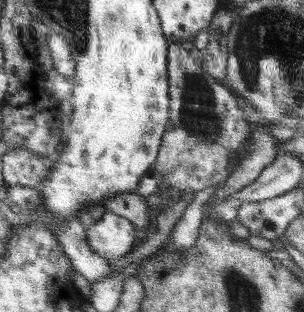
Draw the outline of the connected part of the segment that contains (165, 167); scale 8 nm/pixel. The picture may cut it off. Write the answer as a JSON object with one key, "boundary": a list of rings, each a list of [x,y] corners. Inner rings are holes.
{"boundary":[[[172,43],[167,48],[167,73],[171,83],[171,122],[163,134],[159,160],[153,166],[154,172],[164,174],[162,181],[183,192],[200,192],[208,186],[224,182],[232,172],[233,154],[250,137],[246,118],[240,112],[234,96],[206,74],[198,62]]]}

